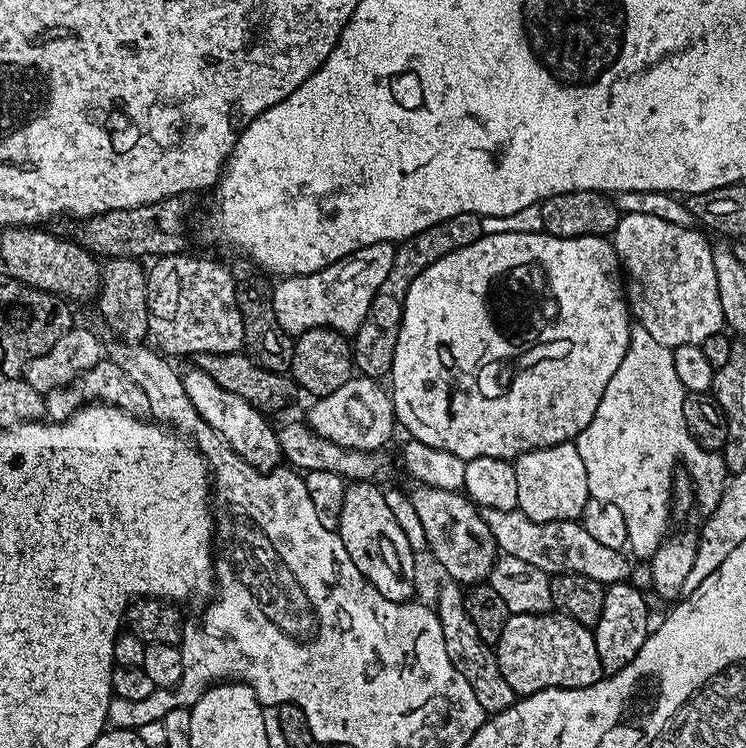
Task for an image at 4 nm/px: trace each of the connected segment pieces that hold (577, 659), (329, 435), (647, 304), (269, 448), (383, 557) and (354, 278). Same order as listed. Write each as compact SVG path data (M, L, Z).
M559 610L542 614L509 615L506 627L502 630L502 638L494 645L494 651L502 670L502 678L510 682L510 690L514 690L517 697L529 696L547 688L585 688L605 675L598 658L593 629L582 626L573 616L566 616Z
M357 375L346 382L346 386L334 390L334 394L313 399L306 423L318 435L338 446L356 451L374 452L383 449L383 444L392 436L397 427L396 415L392 409L392 398L387 391L379 388L375 379Z
M629 212L621 215L620 221L616 223L616 231L611 233L610 239L612 247L616 250L616 256L620 260L622 275L626 281L626 295L628 297L628 307L631 315L634 317L635 323L641 324L645 330L657 340L662 342L662 346L667 348L677 348L678 346L686 346L687 344L701 344L706 338L710 338L710 334L721 331L725 327L724 315L722 314L722 302L718 302L718 278L714 270L714 258L712 257L713 245L708 244L708 240L703 236L703 231L697 230L692 226L675 224L674 222L666 222L657 216L650 214L638 214L637 212Z
M192 366L189 372L183 373L186 394L190 402L194 402L194 410L218 436L224 439L250 466L254 466L259 472L275 472L283 463L283 455L279 444L279 434L267 415L261 412L244 398L238 398L238 394L230 394L210 374L206 374L199 366Z
M371 480L348 484L338 531L342 546L346 546L346 554L350 554L350 562L358 566L364 579L371 582L382 598L403 604L415 597L412 595L416 592L418 556L412 551L410 542L406 542L402 526L394 522L394 514L390 514L390 506L386 506L385 489L380 486Z
M395 243L371 244L352 253L347 260L326 266L321 272L281 279L280 284L277 283L272 289L278 326L282 326L282 330L286 330L293 338L315 328L356 333L378 294L378 286L386 282L386 274L390 274L390 266L394 266L395 253Z

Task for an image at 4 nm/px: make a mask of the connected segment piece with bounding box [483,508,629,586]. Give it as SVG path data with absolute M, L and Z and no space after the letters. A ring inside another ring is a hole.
M493 508L487 509L483 517L488 523L490 534L496 539L497 549L503 555L522 558L522 562L530 562L530 566L538 566L538 570L549 574L572 572L576 576L594 578L594 582L605 586L629 579L629 557L624 557L625 553L621 549L602 546L602 542L586 534L583 523L575 520L551 520L539 524L526 518L526 514L518 510L503 512Z

